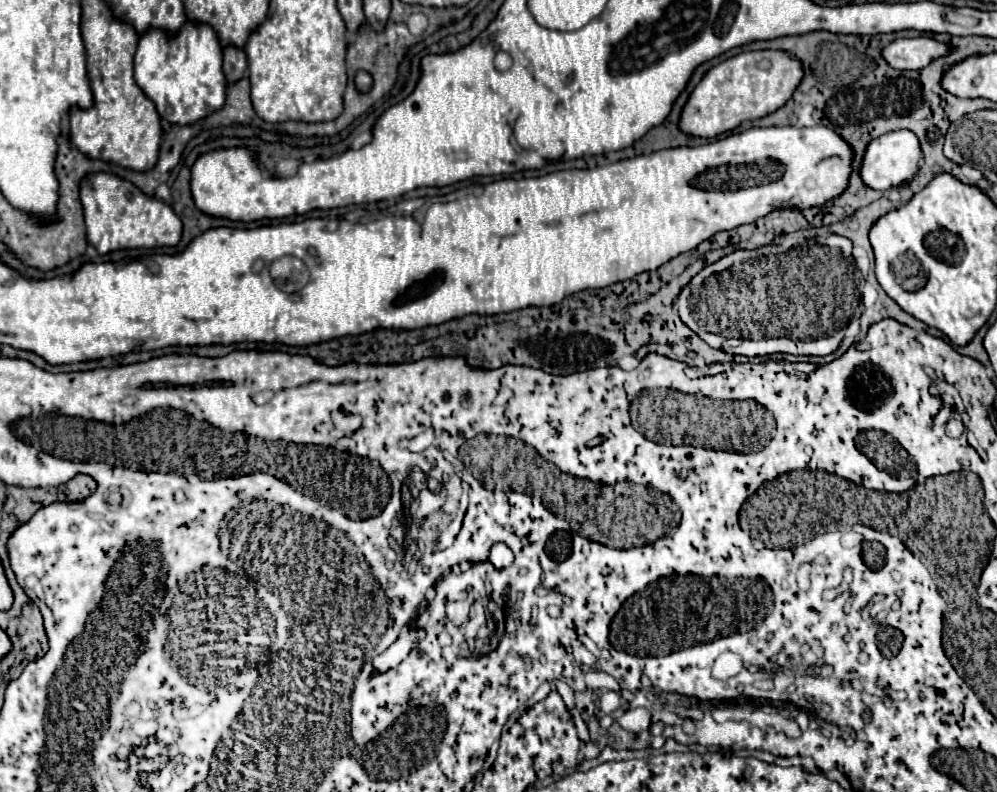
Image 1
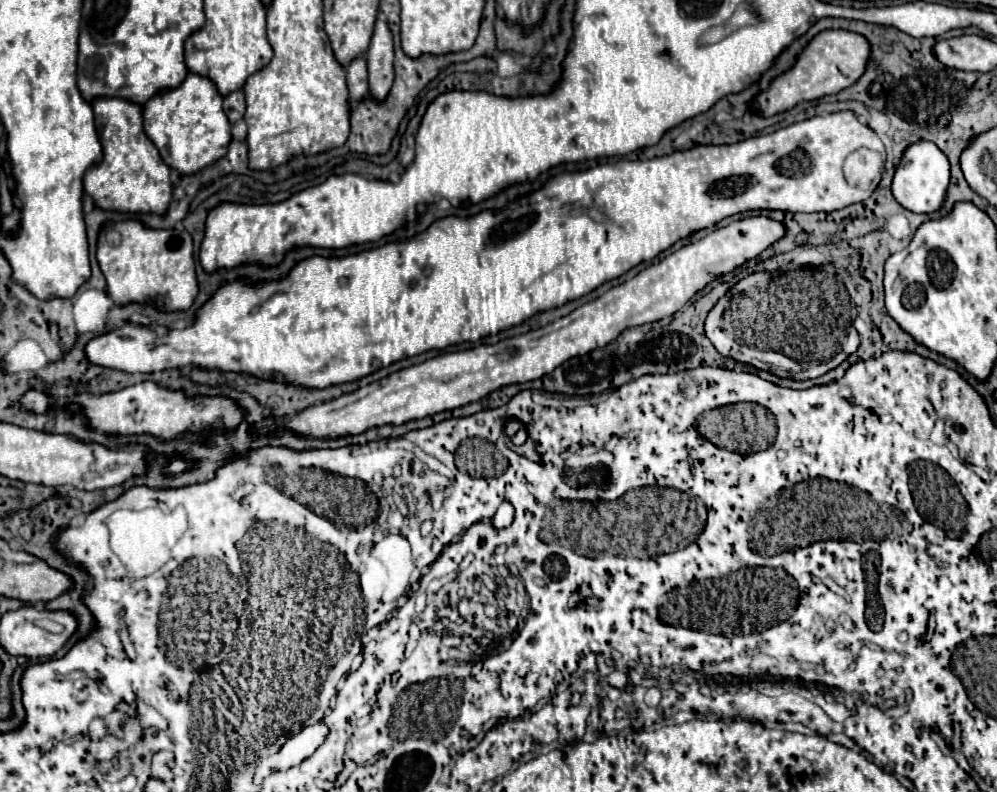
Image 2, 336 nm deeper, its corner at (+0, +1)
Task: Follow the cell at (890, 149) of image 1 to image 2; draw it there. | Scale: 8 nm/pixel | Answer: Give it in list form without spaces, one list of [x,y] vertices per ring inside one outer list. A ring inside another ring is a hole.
[[[920,140],[908,146],[908,150],[904,152],[904,158],[896,168],[896,176],[892,182],[892,194],[906,210],[916,214],[932,214],[942,208],[948,184],[950,184],[950,162],[946,154],[936,144]]]

